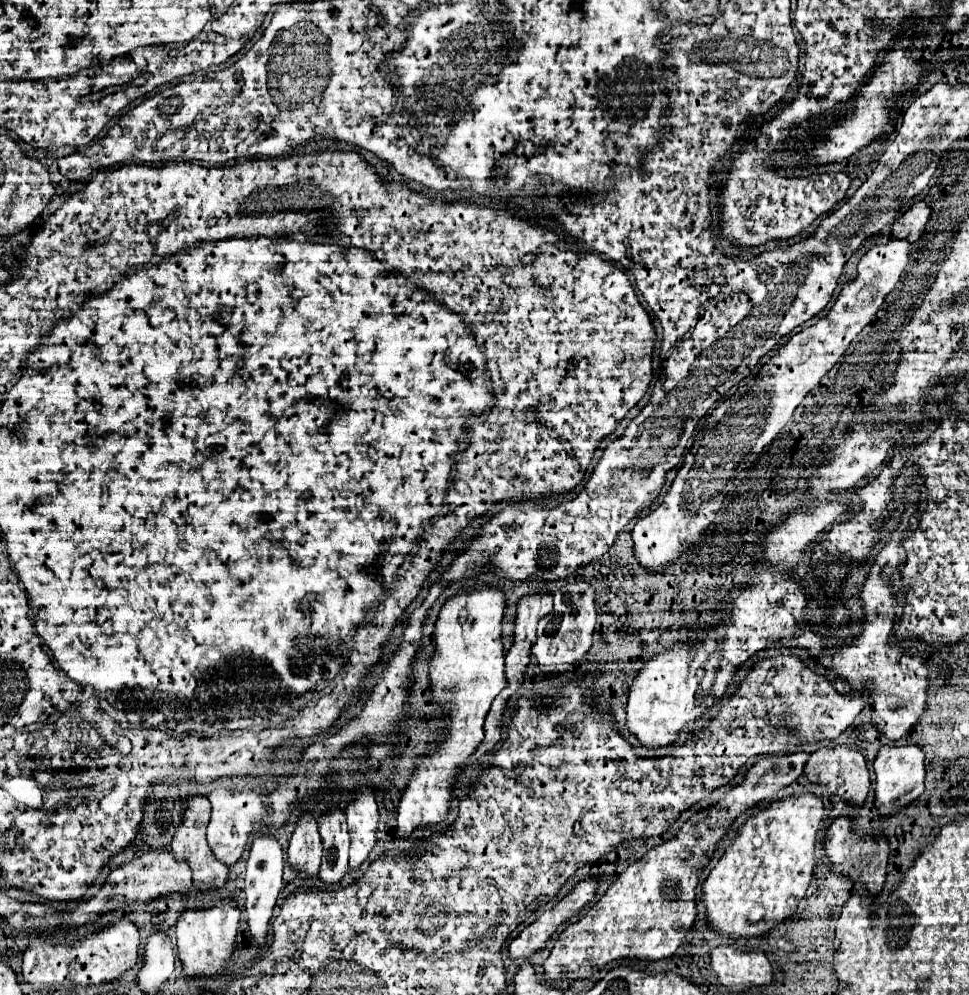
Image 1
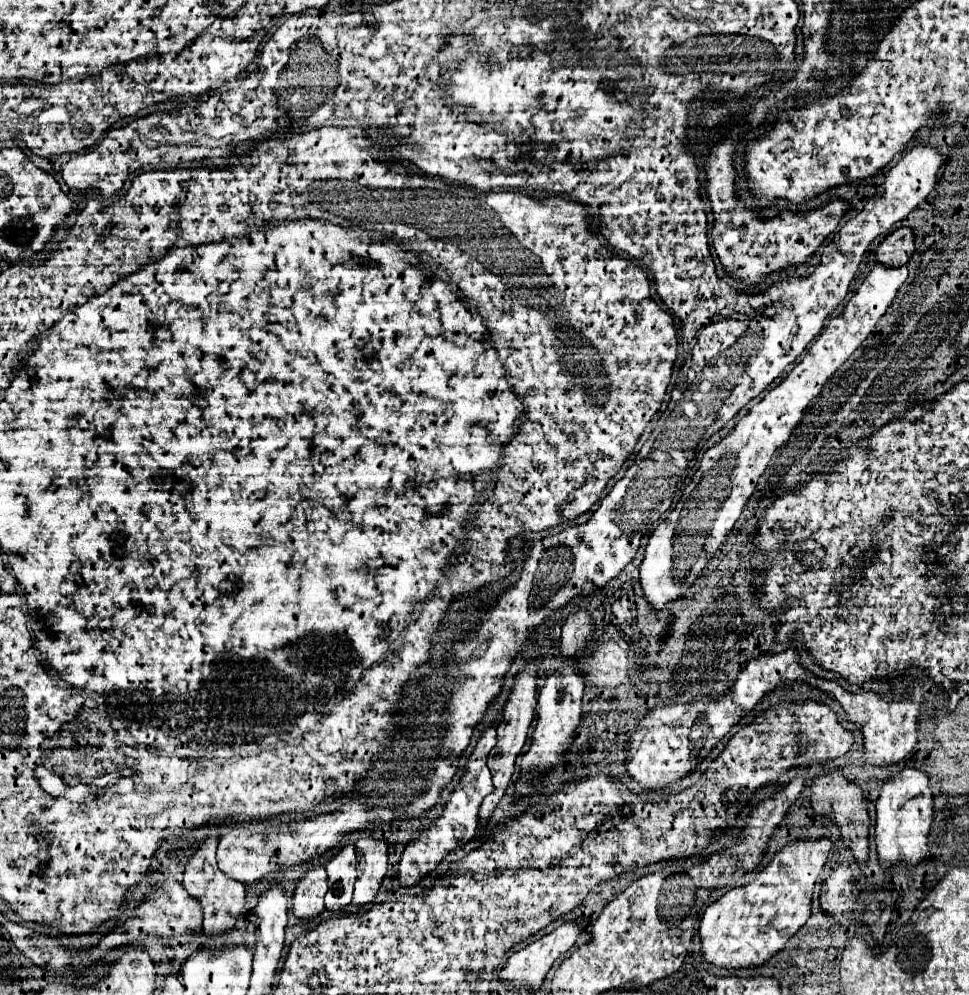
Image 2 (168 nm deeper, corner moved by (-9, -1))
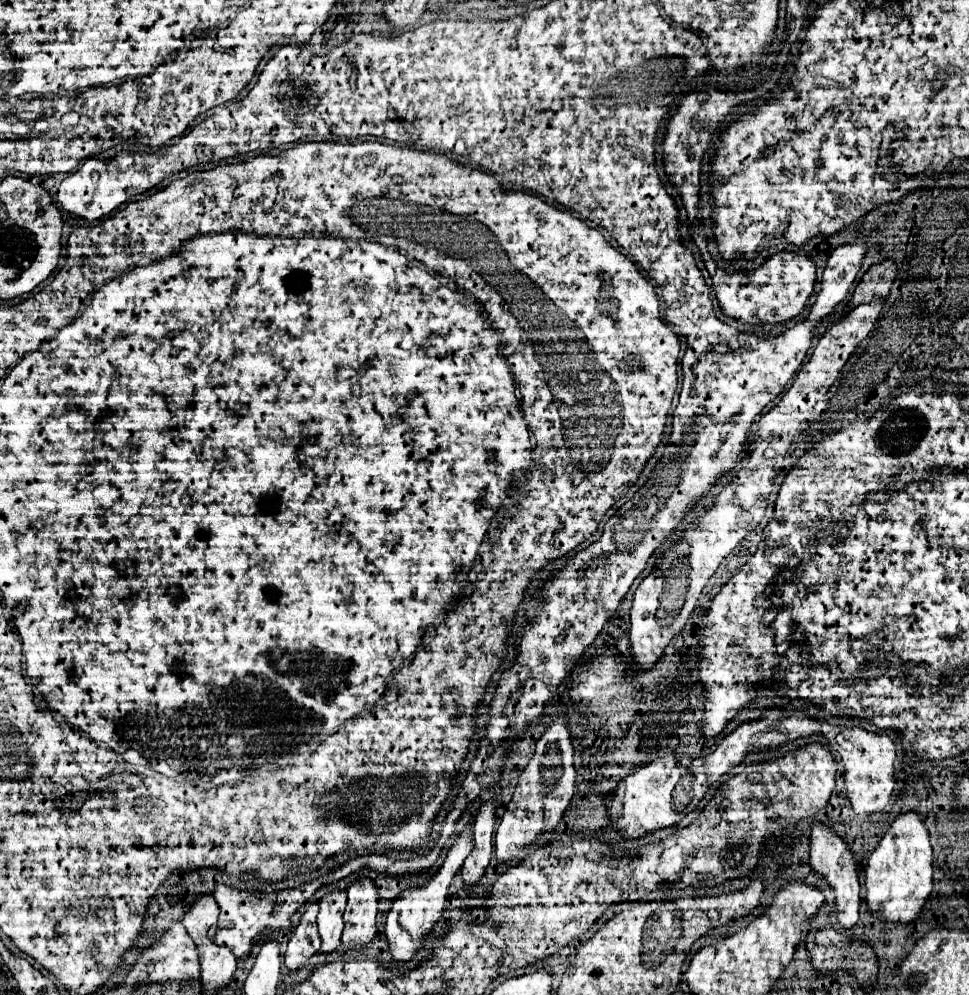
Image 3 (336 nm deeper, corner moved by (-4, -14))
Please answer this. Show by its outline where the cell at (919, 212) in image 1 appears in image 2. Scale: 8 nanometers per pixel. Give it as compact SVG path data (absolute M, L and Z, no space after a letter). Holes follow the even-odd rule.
M900 227L890 233L876 249L876 259L884 265L904 265L914 253L914 233L910 227Z

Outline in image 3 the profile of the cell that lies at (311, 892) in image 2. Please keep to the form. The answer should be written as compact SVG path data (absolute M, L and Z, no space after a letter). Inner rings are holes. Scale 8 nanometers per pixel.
M318 903L310 904L307 912L301 916L299 926L293 930L293 934L289 938L289 944L285 950L285 960L283 960L289 974L307 966L309 958L319 952L321 938L317 934L317 922L315 922L318 911Z

